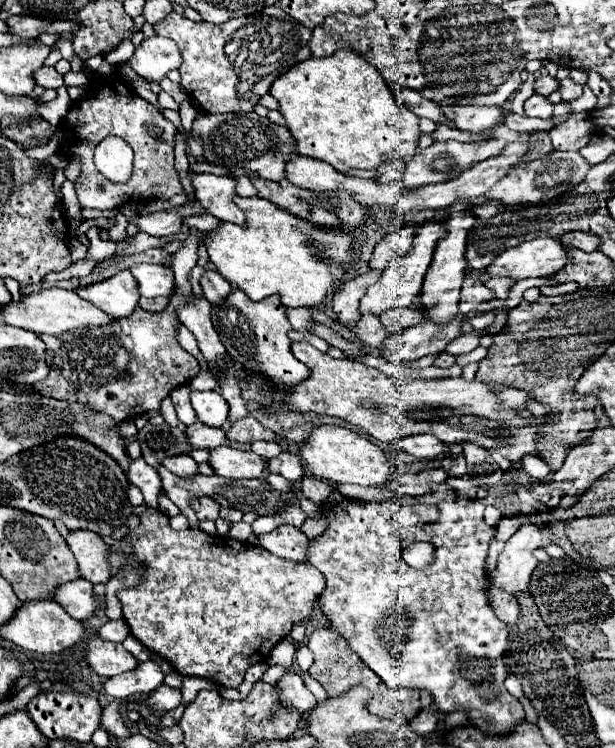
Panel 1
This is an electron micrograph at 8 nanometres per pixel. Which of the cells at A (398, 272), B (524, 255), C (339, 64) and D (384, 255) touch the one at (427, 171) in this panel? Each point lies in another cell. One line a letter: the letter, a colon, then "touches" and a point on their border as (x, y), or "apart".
A: apart
B: apart
C: touches (412, 155)
D: apart

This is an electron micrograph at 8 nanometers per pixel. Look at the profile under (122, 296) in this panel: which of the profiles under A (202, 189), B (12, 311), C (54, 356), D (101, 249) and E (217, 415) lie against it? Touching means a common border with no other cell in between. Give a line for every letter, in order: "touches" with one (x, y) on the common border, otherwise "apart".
A: apart
B: touches (94, 305)
C: touches (128, 315)
D: apart
E: apart

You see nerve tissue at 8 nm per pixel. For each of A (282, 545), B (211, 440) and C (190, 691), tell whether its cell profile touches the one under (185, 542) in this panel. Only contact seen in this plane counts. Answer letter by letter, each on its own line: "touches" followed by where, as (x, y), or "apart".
A: touches (281, 557)
B: apart
C: touches (206, 678)

